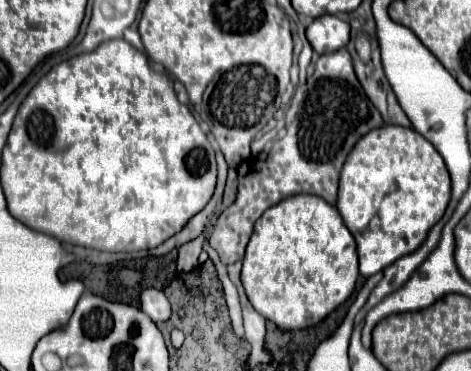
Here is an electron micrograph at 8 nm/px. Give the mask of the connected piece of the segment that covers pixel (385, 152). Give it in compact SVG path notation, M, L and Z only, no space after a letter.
M382 126L380 130L372 130L364 138L360 138L342 168L336 204L344 218L344 224L348 226L358 244L360 274L372 276L388 268L398 258L416 252L426 240L430 228L444 216L450 202L450 190L450 174L440 152L416 130L402 126Z

